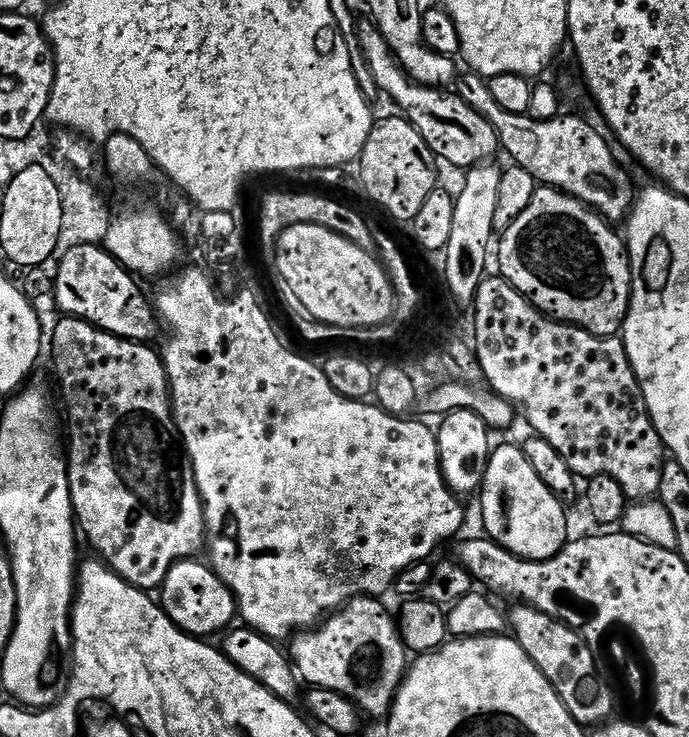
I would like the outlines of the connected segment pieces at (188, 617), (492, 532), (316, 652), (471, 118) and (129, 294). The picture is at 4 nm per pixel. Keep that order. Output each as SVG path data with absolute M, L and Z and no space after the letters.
M196 558L177 560L172 565L158 589L158 603L164 613L188 636L212 638L208 636L233 627L232 619L235 621L238 616L236 597L207 563L199 564L198 561Z
M504 444L501 448L493 447L488 457L484 482L480 486L478 493L480 499L480 516L484 519L484 528L487 535L496 544L501 544L507 552L520 557L521 560L549 560L554 558L564 549L564 545L569 543L568 536L568 516L564 513L565 501L555 496L538 478L534 466L528 461L524 454L523 447L512 444Z
M357 596L356 599L348 601L343 608L333 611L319 626L293 635L291 644L291 663L305 685L342 694L346 699L351 700L365 717L384 718L392 711L392 699L400 689L404 673L410 667L410 653L404 647L404 640L400 636L397 623L384 611L379 599Z
M364 18L359 21L358 33L361 50L372 71L377 89L380 92L384 91L404 111L401 112L403 119L409 120L414 130L422 134L426 146L430 146L433 157L441 156L446 163L453 164L461 170L467 170L491 161L492 155L501 151L498 134L485 116L478 114L455 94L449 94L437 88L423 88L420 84L414 84L409 80L396 63L396 58L389 50L388 43L384 41L382 34L371 19Z
M82 245L70 250L65 257L58 260L56 273L56 304L61 308L63 315L68 318L84 320L100 328L104 332L114 334L123 340L133 340L135 344L148 344L156 336L158 328L158 313L151 299L140 293L141 281L128 272L113 256L100 246Z

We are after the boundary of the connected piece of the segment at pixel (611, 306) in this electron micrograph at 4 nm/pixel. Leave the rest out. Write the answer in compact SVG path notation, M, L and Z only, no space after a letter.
M543 186L537 187L536 193L534 194L534 198L530 198L530 206L526 206L526 210L522 210L522 215L518 218L514 218L514 222L502 233L502 235L499 237L498 240L498 248L500 244L500 270L498 270L499 275L501 277L504 277L505 280L507 280L508 284L514 288L514 290L518 291L529 301L529 303L532 304L532 307L536 308L537 311L540 313L543 313L545 316L549 318L555 318L557 321L561 321L565 324L569 325L576 325L578 328L583 328L584 330L594 333L599 337L615 337L617 333L621 331L624 327L624 319L626 318L626 314L628 313L628 303L630 302L630 298L632 297L632 265L628 263L628 253L625 251L623 247L620 248L618 245L615 244L614 241L608 240L612 236L612 232L607 223L603 219L600 218L591 218L592 220L588 220L589 213L586 211L583 204L580 203L580 201L573 199L572 196L568 196L564 192L559 192L557 188L546 188Z

